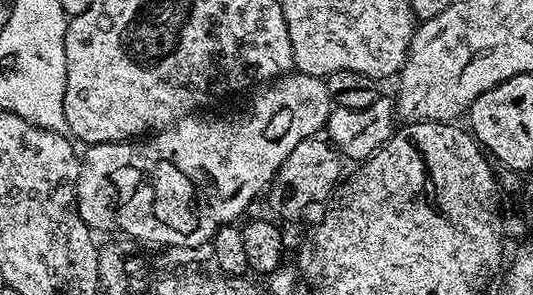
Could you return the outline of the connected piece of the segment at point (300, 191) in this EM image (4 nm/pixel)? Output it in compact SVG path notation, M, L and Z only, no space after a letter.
M315 135L299 142L299 146L295 146L295 150L291 150L291 154L287 154L283 166L279 166L279 170L273 176L273 182L267 189L268 207L274 213L278 212L279 206L281 206L281 194L277 188L281 186L281 192L285 192L283 186L287 186L287 208L280 219L285 222L299 219L312 204L319 203L318 205L320 205L322 202L328 201L342 179L341 164L343 165L342 157L328 139Z

